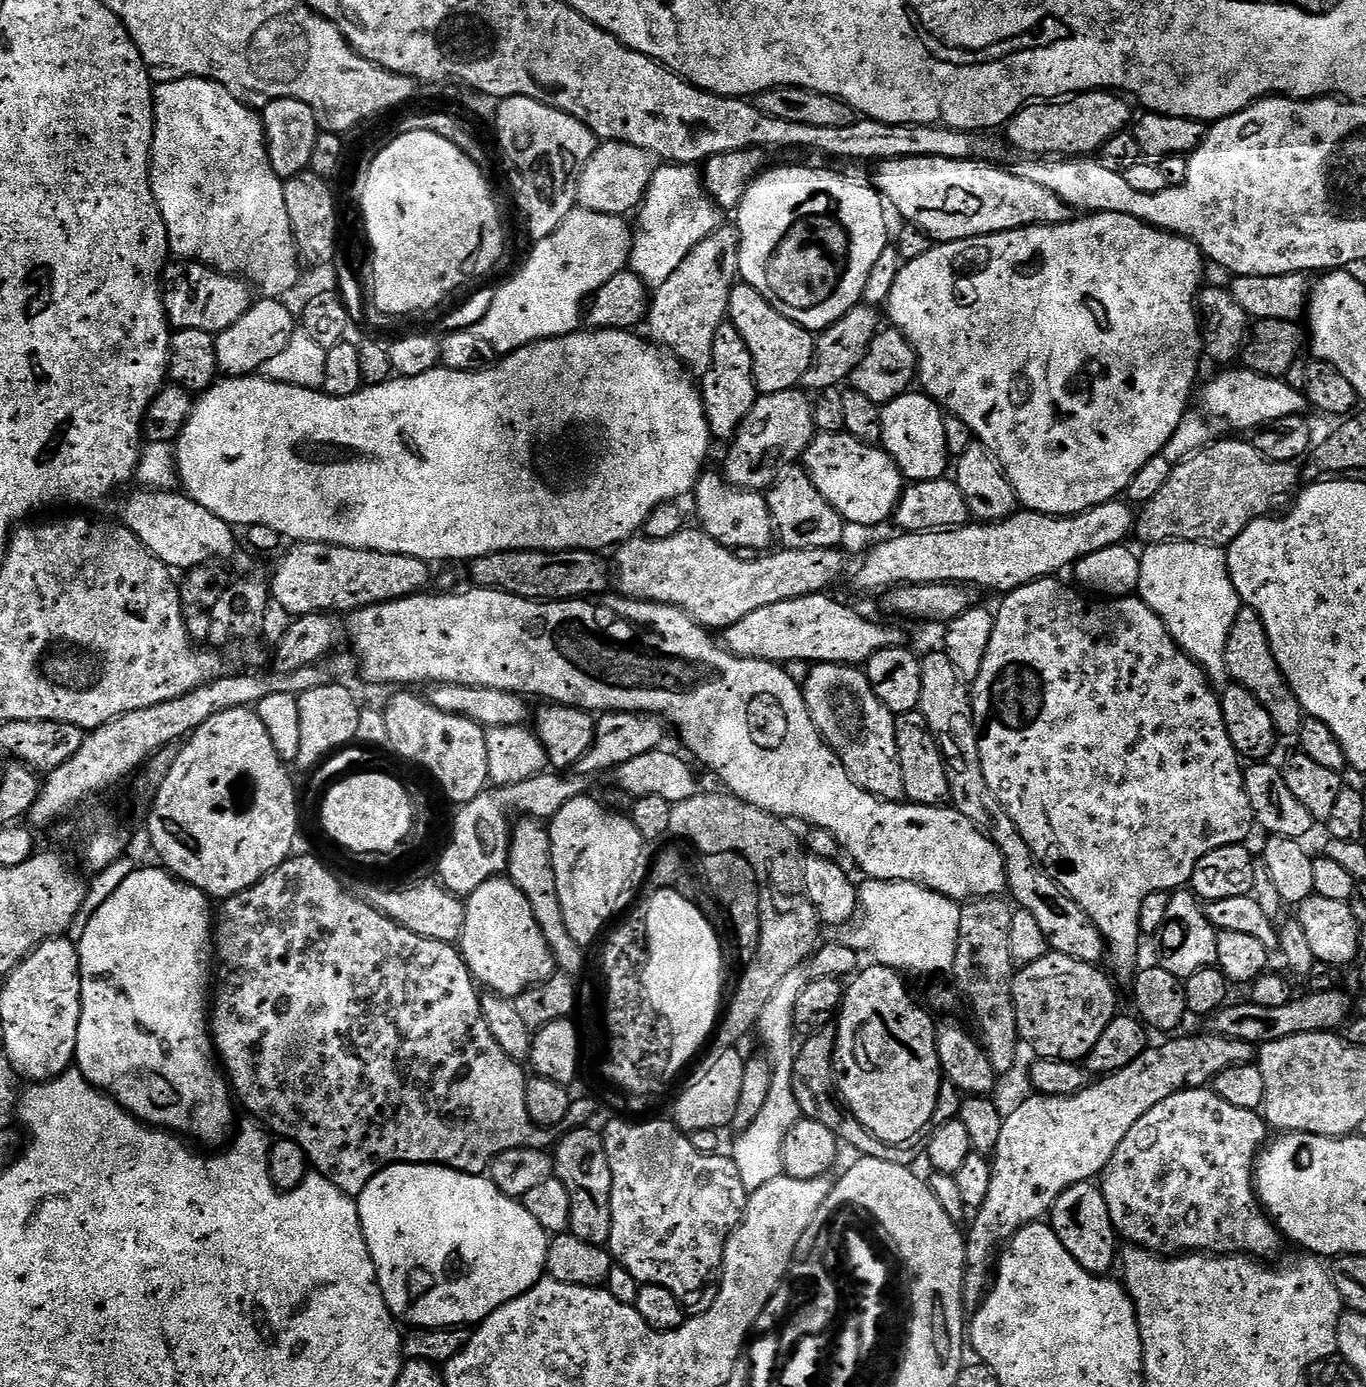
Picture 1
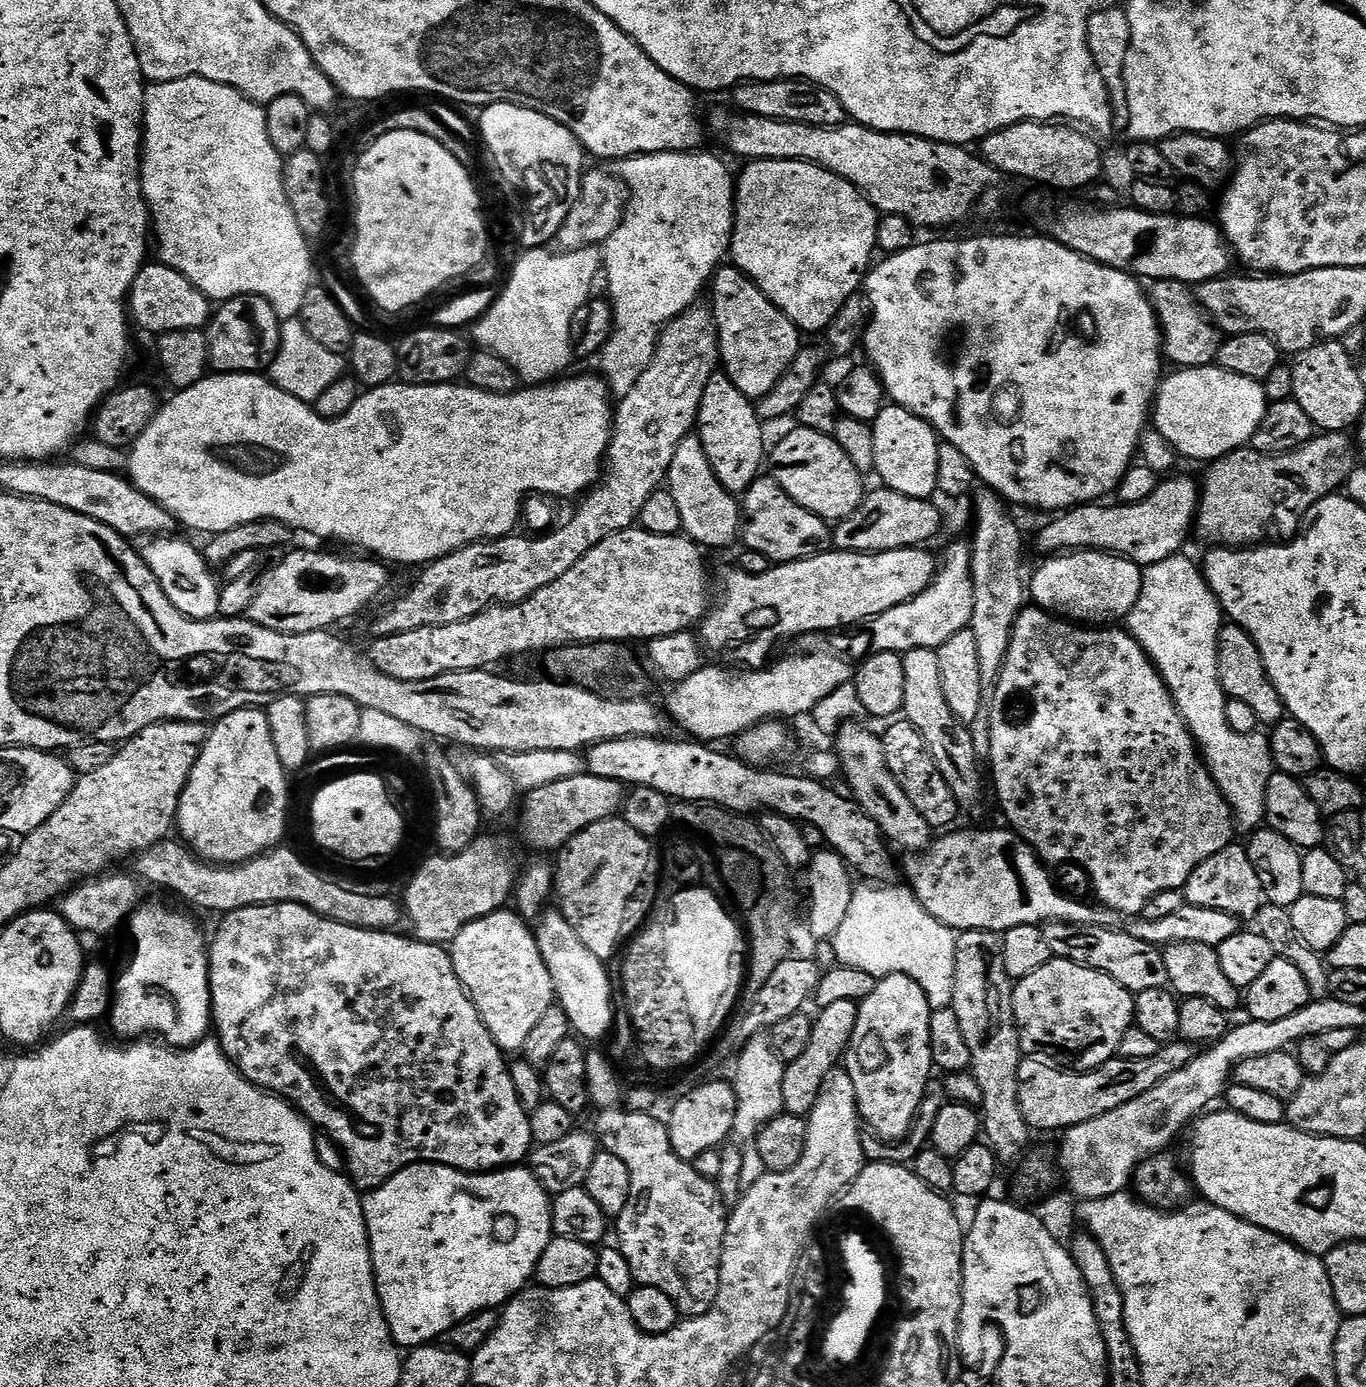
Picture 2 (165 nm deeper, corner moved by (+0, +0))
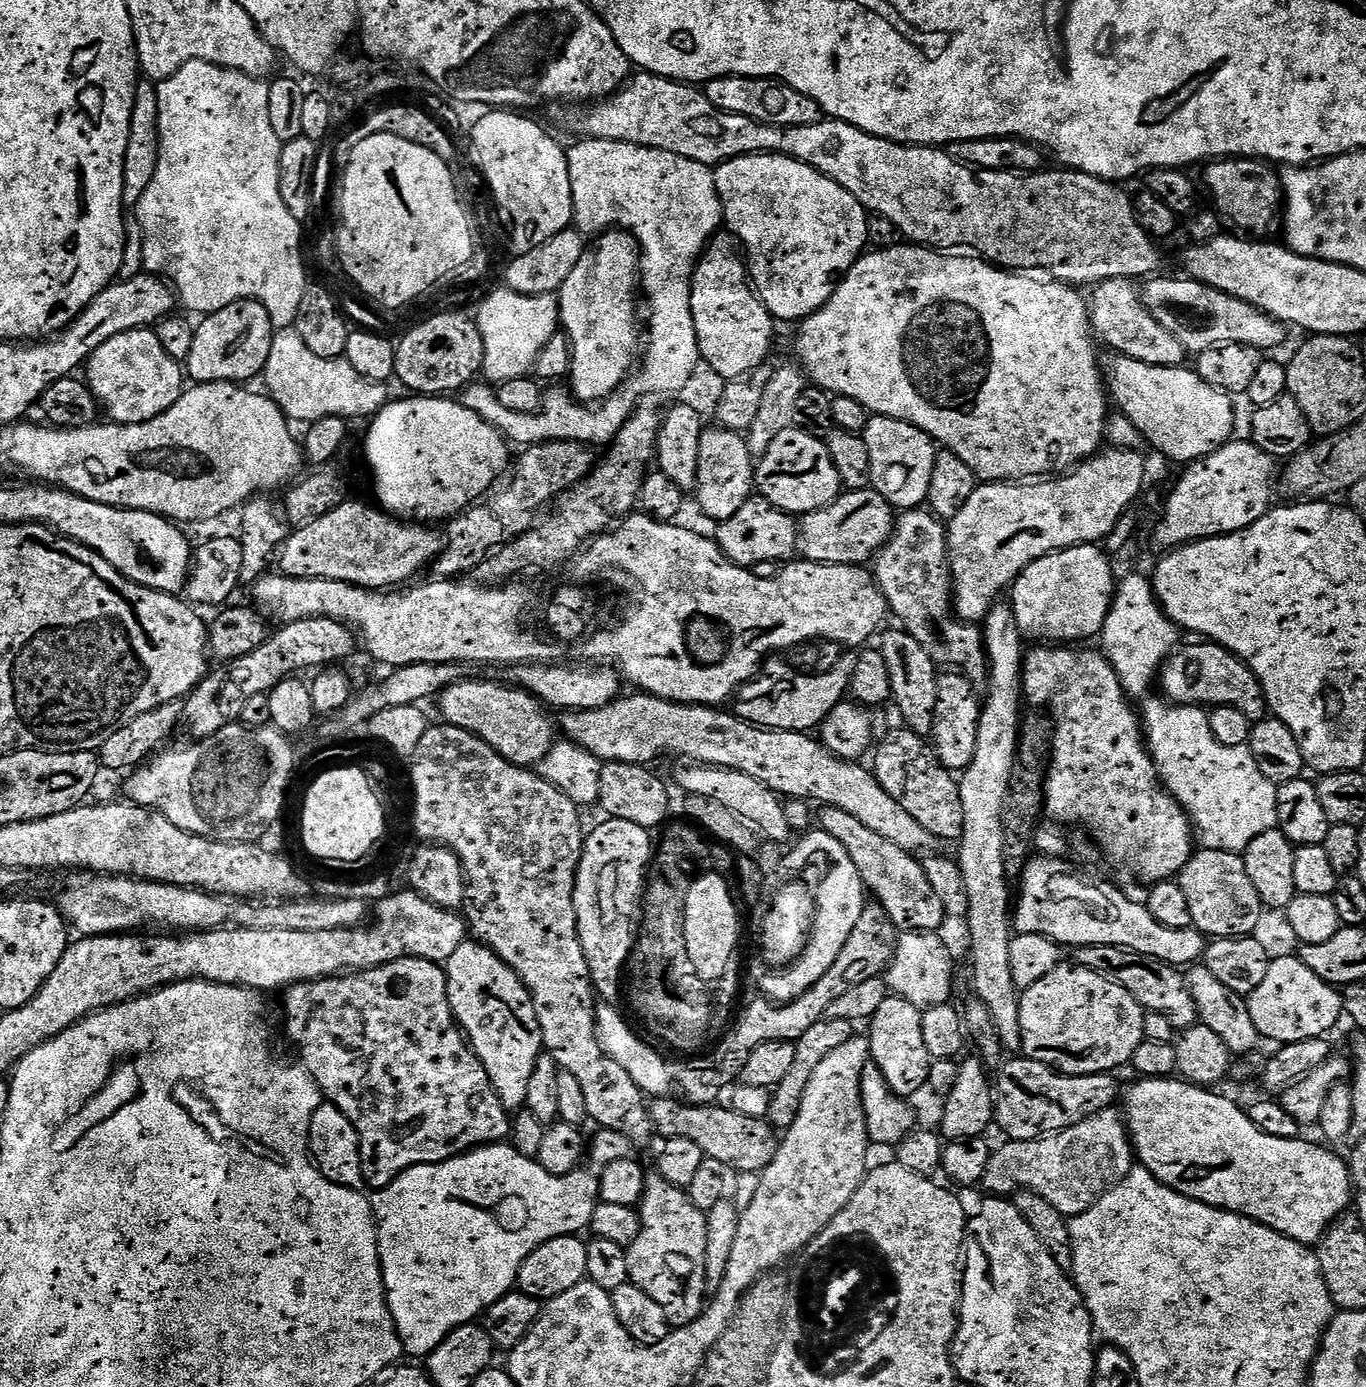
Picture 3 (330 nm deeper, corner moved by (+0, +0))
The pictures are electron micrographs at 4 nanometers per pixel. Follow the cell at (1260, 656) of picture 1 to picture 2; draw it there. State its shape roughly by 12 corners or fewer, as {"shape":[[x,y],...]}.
{"shape":[[1225,623],[1218,678],[1229,700],[1261,725],[1285,719],[1284,703],[1254,638]]}

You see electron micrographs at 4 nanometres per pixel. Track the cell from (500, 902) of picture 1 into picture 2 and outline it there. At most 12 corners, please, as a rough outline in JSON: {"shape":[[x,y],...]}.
{"shape":[[515,910],[465,926],[454,970],[505,1054],[554,1006]]}

